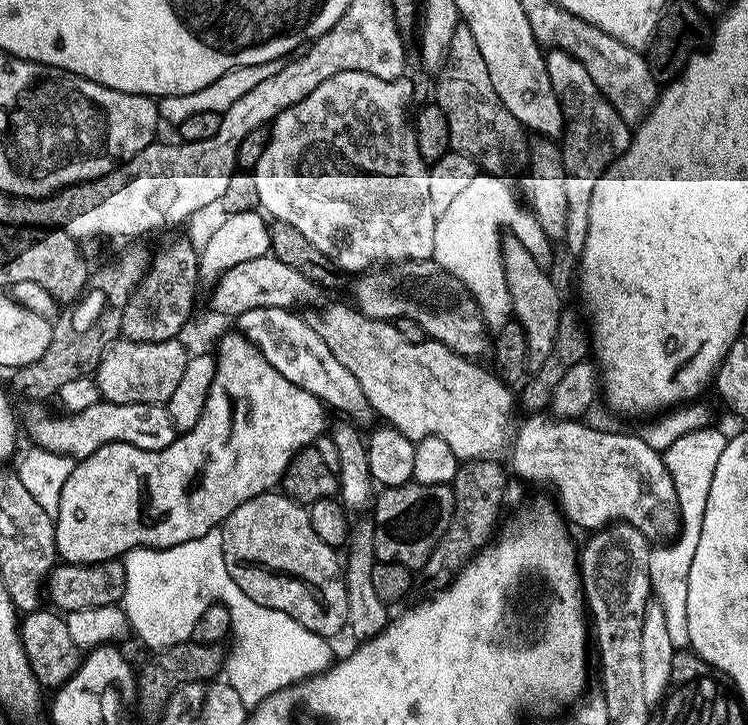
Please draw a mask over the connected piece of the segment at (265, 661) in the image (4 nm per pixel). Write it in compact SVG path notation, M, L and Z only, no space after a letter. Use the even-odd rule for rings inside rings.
M224 576L224 588L220 588L220 596L216 596L216 604L222 604L231 614L233 636L232 648L240 648L240 640L244 644L244 676L231 676L226 682L234 686L237 693L244 692L244 684L256 676L256 688L260 692L269 692L271 696L280 690L280 684L288 688L288 680L292 676L308 679L308 672L319 676L316 668L327 671L334 662L336 654L333 644L327 637L314 634L290 616L273 607L262 606L252 598L230 576Z

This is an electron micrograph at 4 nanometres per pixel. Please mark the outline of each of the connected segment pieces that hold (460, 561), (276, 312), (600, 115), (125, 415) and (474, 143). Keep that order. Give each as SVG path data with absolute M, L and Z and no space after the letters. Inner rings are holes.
M489 458L469 460L459 465L456 479L450 484L456 503L454 518L444 539L418 572L419 579L420 576L424 579L424 588L428 594L441 592L443 588L448 587L457 574L468 565L469 560L493 539L492 531L496 528L496 519L499 518L500 507L504 504L504 491L508 488L509 476L505 465L495 464L496 462L495 459Z
M286 308L246 310L246 314L238 318L238 331L260 351L262 358L266 358L270 366L274 366L274 370L278 370L278 374L282 374L282 378L294 382L294 386L302 386L302 390L314 394L314 398L321 400L329 409L334 408L346 414L345 417L354 424L366 428L372 420L375 421L376 413L369 404L361 383L338 358L334 358L330 346L326 346L319 331L313 325L311 328L296 314Z
M559 50L549 51L546 57L550 82L564 112L563 151L577 152L584 156L593 173L603 173L632 143L630 125L620 117L618 110L614 110L614 106L610 106L607 98L601 96L582 62L578 62L569 52Z
M101 402L86 410L60 416L36 416L28 424L31 443L37 448L84 460L94 450L110 442L126 442L138 450L166 450L178 435L167 407L163 404L109 404Z
M465 26L456 29L448 60L435 80L435 103L446 114L446 122L450 122L451 151L472 159L481 173L505 178L519 177L528 167L529 133L499 101L490 84L485 59Z

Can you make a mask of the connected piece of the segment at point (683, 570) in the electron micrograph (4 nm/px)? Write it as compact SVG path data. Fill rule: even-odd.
M716 426L694 430L679 438L662 455L664 464L674 478L680 503L680 530L671 542L652 548L650 554L650 578L652 591L657 603L666 614L666 626L670 642L677 650L687 649L690 645L690 622L686 618L686 594L690 582L690 566L694 562L694 550L698 550L698 538L702 538L702 518L706 514L706 498L710 494L710 482L714 482L714 466L722 450L726 450L728 436L720 433Z

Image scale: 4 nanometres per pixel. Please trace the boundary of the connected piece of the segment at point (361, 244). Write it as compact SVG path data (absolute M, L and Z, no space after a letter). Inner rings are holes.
M343 72L334 74L334 78L326 78L322 86L318 86L313 92L306 94L306 98L302 98L297 104L290 105L286 111L276 116L270 125L268 145L255 166L254 175L258 182L260 208L273 221L281 220L294 226L294 230L298 230L302 238L309 240L316 249L322 250L322 254L326 254L326 258L335 262L341 273L360 274L373 266L384 266L389 262L432 259L436 218L430 202L429 169L429 165L425 164L424 159L418 154L416 133L410 123L410 108L408 112L408 88L404 82L383 80L365 72Z

